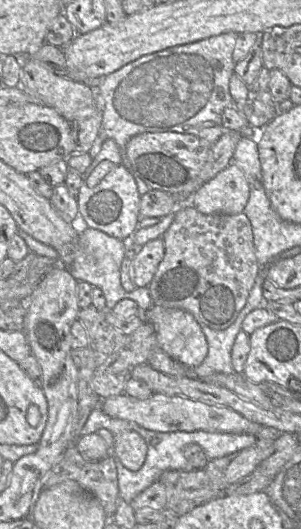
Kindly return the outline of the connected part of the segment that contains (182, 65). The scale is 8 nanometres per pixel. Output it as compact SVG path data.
M223 33L144 55L101 78L100 85L95 89L97 105L102 111L101 133L104 139L113 139L118 145L123 163L134 175L141 195L147 193L150 187L140 178L126 157L127 144L133 136L148 132L177 132L193 134L212 145L223 134L231 131L222 126L222 114L227 108L236 108L236 102L230 94L229 82L235 73L236 62L232 53L238 34L240 33Z

